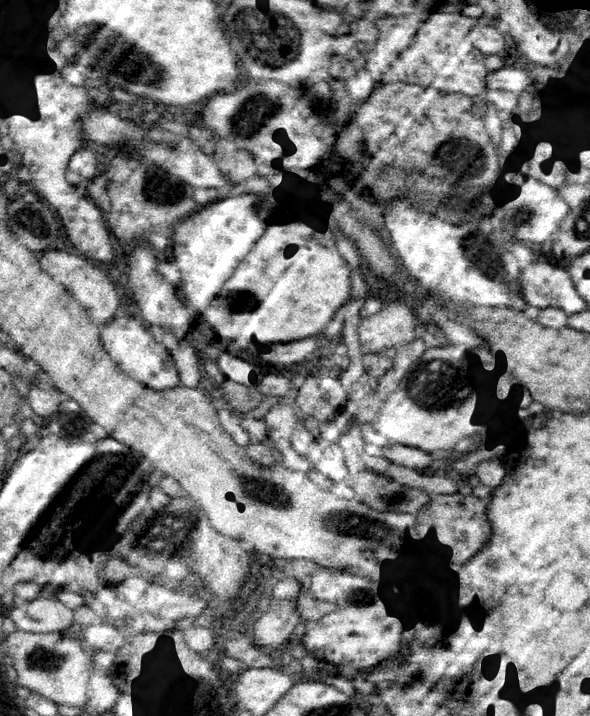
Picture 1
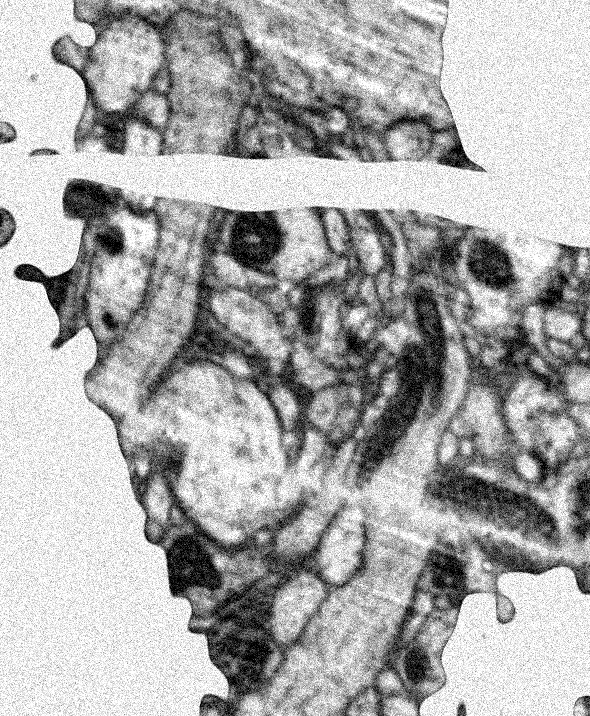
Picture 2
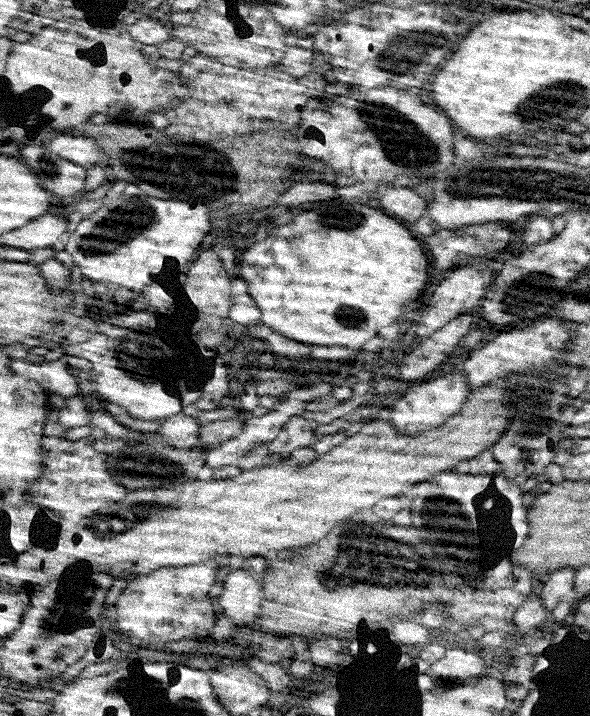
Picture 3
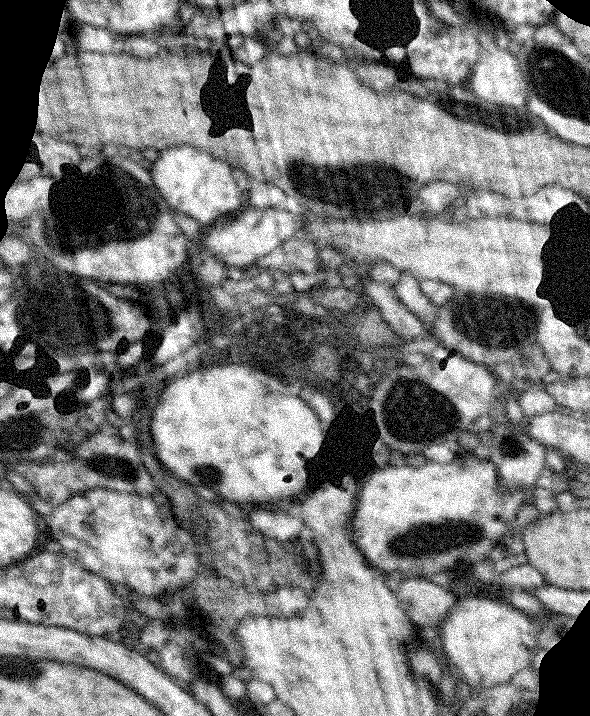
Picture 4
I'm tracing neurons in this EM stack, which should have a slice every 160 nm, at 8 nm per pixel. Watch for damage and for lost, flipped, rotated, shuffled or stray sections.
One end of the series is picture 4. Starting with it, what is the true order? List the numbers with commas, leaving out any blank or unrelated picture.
4, 3, 1, 2

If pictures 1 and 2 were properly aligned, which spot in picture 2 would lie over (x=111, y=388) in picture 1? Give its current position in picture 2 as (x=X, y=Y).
(x=393, y=543)

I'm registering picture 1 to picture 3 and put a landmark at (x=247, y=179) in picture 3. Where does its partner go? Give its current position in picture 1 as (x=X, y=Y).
(x=383, y=195)

